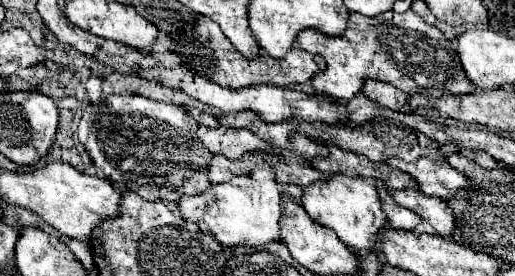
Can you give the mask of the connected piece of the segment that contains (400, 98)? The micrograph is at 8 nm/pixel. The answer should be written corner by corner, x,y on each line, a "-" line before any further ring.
365,80
363,84
363,94
377,102
379,106
385,106
385,108
391,108
391,110
399,110
399,112
411,112
407,100
409,100
409,94
401,92
399,88
387,84
387,82
377,82
377,80

